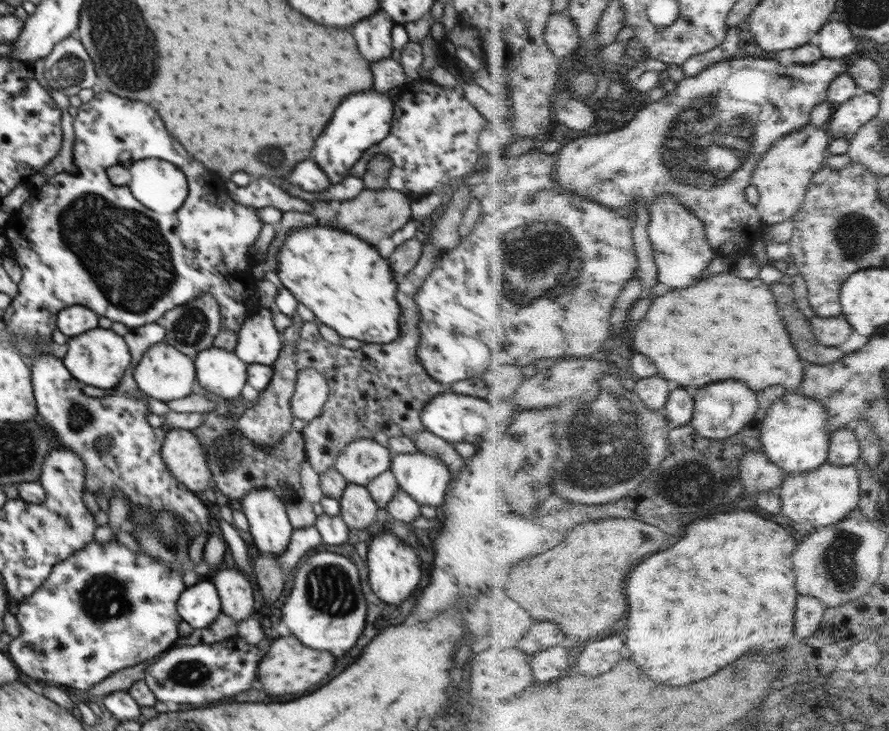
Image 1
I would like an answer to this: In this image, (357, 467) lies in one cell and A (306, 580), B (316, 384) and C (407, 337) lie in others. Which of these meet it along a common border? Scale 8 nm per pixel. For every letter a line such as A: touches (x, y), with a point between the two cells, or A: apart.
A: apart
B: apart
C: touches (348, 443)

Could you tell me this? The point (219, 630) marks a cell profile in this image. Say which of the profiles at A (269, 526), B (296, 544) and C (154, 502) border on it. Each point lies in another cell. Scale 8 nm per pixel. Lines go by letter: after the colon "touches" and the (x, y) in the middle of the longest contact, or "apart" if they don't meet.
A: apart
B: apart
C: apart

